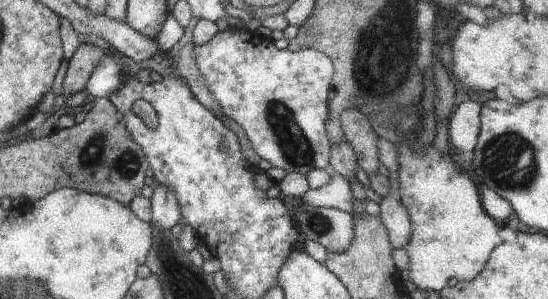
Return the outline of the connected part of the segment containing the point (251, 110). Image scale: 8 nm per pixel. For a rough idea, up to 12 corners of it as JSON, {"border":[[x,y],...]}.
{"border":[[248,29],[192,49],[276,168],[329,170],[333,63]]}

